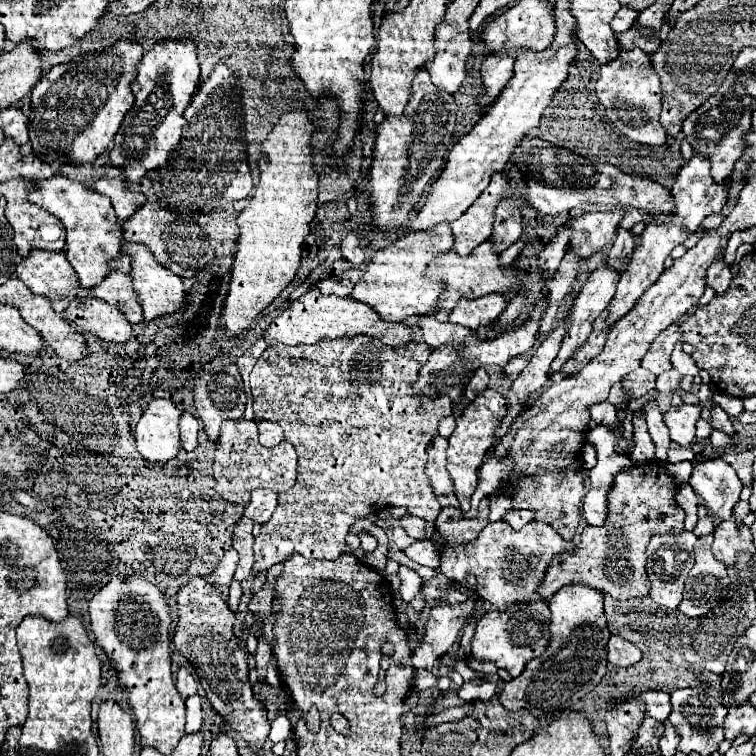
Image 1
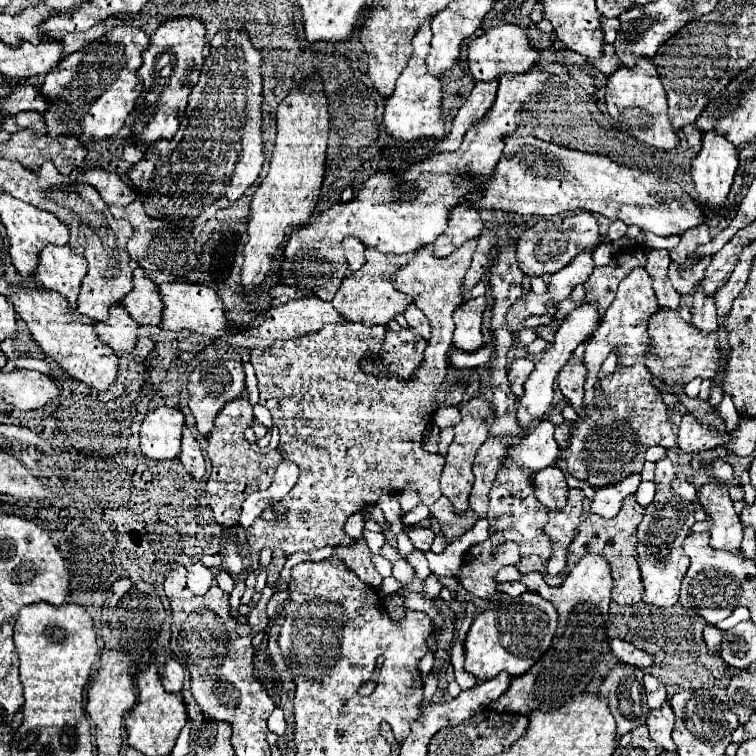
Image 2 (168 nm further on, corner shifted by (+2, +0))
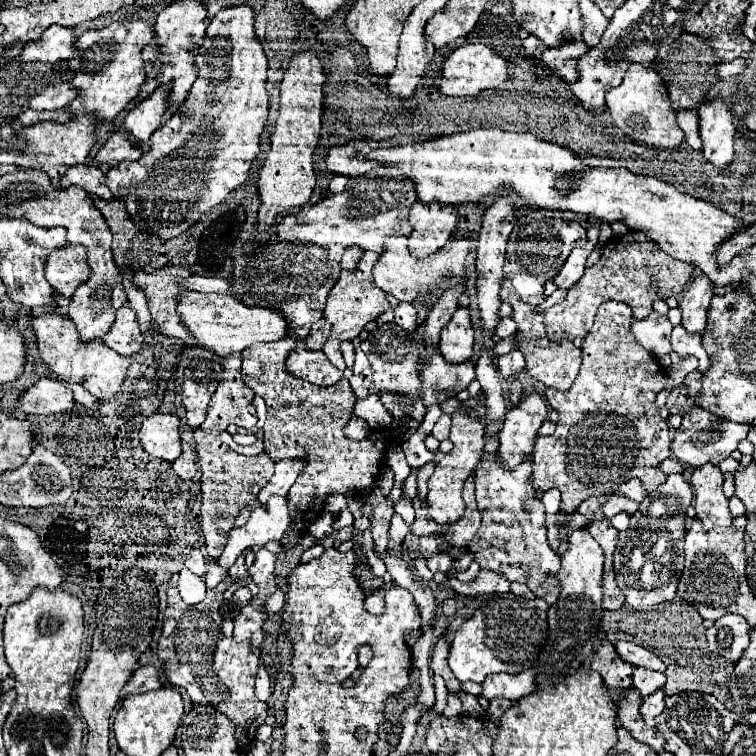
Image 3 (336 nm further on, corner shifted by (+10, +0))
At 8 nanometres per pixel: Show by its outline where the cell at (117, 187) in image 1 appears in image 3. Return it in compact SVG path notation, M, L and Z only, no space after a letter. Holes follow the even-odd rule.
M74 165L62 177L60 187L66 189L68 185L78 185L78 187L84 187L90 195L102 197L104 201L114 201L114 195L110 193L110 189L108 189L108 185L106 185L104 179L106 179L106 175L98 167Z

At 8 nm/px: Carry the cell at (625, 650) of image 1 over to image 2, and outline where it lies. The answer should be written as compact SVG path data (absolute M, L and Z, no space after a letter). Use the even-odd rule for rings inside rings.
M612 639L610 647L612 647L612 653L618 657L618 661L624 663L624 665L636 665L640 669L654 665L654 657L652 655L648 655L646 651L634 647L632 643L628 643L624 639Z

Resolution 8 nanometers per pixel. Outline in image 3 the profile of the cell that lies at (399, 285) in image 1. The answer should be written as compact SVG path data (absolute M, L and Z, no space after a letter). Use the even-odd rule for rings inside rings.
M364 251L362 259L356 265L356 271L342 271L340 279L332 287L332 291L328 295L328 301L326 301L326 307L324 307L324 319L332 323L332 331L330 331L330 337L328 337L322 351L326 353L330 363L336 365L342 371L346 369L346 365L344 365L344 359L340 355L340 343L346 341L346 339L354 339L366 327L366 323L374 321L384 311L392 309L392 305L386 299L386 293L382 289L378 289L372 281L372 267L378 261L378 257L380 257L378 253Z

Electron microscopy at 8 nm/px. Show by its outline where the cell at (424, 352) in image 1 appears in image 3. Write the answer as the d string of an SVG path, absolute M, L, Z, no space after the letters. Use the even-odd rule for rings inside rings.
M386 323L386 325L378 325L374 331L370 331L368 339L360 343L360 349L366 353L370 365L360 375L350 377L350 385L352 385L352 391L356 393L356 397L364 399L366 395L380 393L380 391L404 393L416 405L416 421L422 423L422 419L426 415L426 405L422 403L422 381L420 381L422 363L420 363L418 341L408 331L404 331L400 325Z

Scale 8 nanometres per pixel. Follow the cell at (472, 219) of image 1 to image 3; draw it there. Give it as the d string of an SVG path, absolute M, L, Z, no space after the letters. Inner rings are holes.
M438 201L432 205L416 203L410 209L410 223L414 231L408 237L408 247L414 257L422 259L448 243L458 227L458 211Z

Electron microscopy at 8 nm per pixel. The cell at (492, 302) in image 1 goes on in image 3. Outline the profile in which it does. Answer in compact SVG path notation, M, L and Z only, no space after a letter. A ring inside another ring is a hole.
M458 307L440 335L440 353L450 363L464 363L472 355L474 331L468 307Z

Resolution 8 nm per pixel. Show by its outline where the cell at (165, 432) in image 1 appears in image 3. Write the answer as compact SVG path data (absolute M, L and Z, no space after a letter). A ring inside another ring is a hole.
M154 413L146 417L140 429L140 443L146 453L174 461L180 455L180 435L178 435L180 419L176 415L162 415Z

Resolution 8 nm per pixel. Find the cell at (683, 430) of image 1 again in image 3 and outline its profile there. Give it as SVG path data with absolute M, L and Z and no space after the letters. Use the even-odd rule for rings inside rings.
M694 407L690 409L690 413L684 415L682 419L682 425L676 429L676 435L674 435L674 441L672 441L672 453L686 465L692 465L692 467L700 467L700 465L706 465L706 463L712 463L712 465L718 465L722 459L726 459L742 439L746 439L750 431L750 425L742 425L742 423L732 423L732 421L726 421L726 419L720 419L716 417L714 421L714 415L702 407Z

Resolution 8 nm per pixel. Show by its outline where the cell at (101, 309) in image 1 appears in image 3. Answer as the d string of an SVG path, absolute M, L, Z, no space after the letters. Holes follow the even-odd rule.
M122 305L116 313L116 321L110 327L110 333L102 337L102 341L114 349L118 355L134 355L142 347L142 331L136 323L136 313L130 305Z

